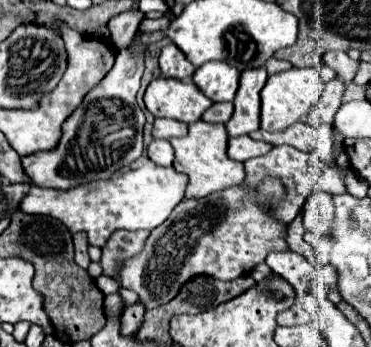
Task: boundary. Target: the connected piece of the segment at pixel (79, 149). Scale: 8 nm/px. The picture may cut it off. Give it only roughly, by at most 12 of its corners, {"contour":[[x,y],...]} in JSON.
{"contour":[[118,53],[64,121],[22,157],[32,185],[110,179],[142,155],[142,57]]}

